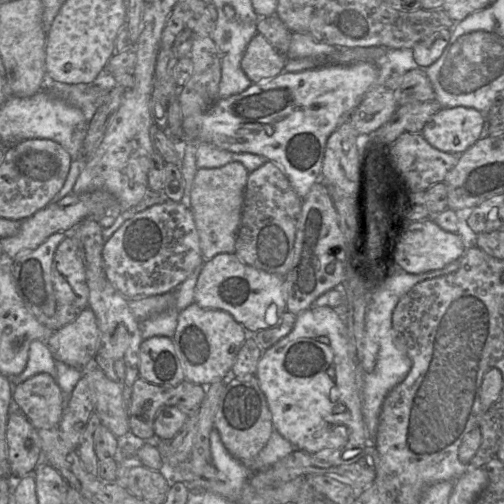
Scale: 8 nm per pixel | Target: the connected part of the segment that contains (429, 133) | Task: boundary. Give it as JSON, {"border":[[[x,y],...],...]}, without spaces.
{"border":[[[465,106],[445,107],[424,125],[421,134],[434,148],[462,154],[483,135],[485,114]]]}

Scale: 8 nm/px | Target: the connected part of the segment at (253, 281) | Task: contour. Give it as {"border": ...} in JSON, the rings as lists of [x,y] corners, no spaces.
{"border":[[[221,253],[202,265],[194,302],[204,309],[223,310],[244,328],[256,333],[271,328],[265,321],[270,304],[276,305],[278,317],[282,318],[287,306],[287,290],[284,277],[249,266],[235,253]]]}

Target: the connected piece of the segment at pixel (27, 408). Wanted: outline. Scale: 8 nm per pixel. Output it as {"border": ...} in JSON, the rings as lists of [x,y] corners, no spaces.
{"border":[[[39,373],[15,385],[13,405],[37,429],[58,427],[64,410],[64,393],[48,373]]]}

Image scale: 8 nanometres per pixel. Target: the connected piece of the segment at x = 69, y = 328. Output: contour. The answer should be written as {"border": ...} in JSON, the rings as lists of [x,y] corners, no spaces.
{"border":[[[90,307],[66,326],[54,331],[46,343],[56,361],[77,369],[88,367],[99,348],[99,328]]]}

